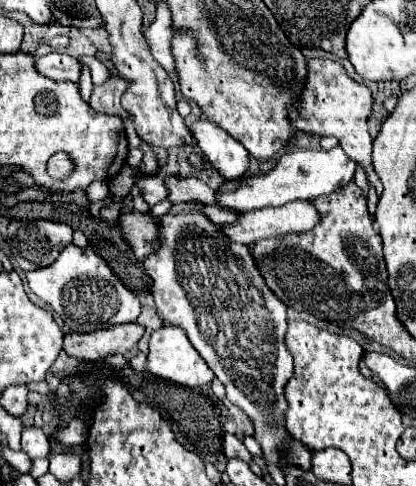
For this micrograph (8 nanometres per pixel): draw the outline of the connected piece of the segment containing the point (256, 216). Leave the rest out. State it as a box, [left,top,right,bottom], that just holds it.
[219,201,317,245]

